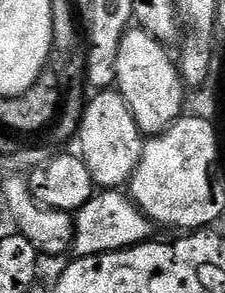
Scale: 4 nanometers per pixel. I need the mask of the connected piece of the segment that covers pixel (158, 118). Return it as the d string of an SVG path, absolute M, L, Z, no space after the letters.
M131 27L120 43L120 55L116 59L117 92L132 111L143 135L157 135L171 128L183 116L188 105L188 89L178 72L175 58L163 42L157 41L148 31Z

